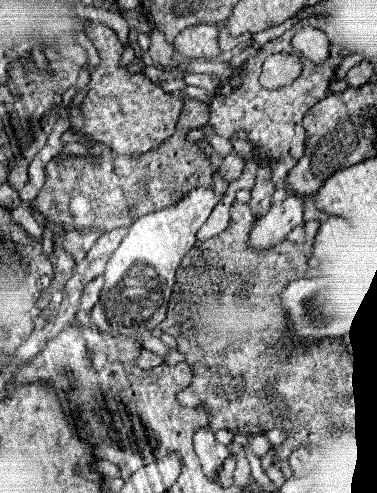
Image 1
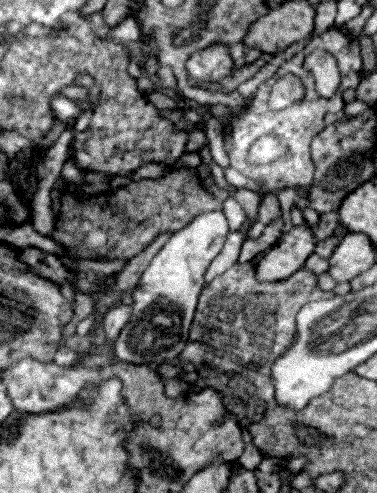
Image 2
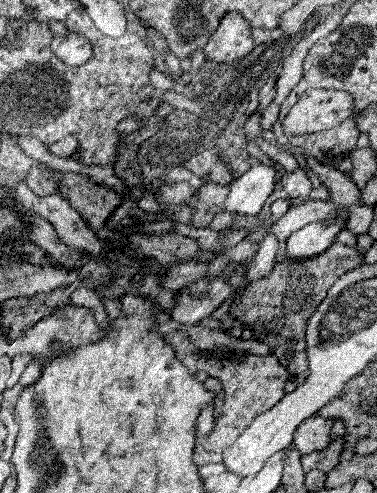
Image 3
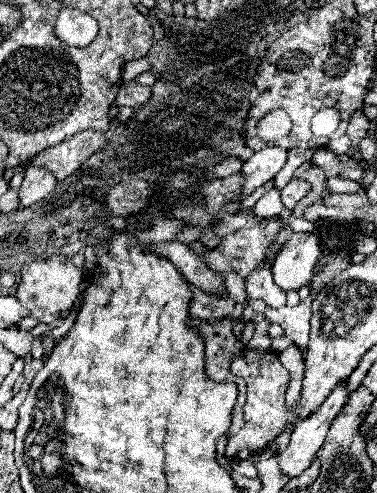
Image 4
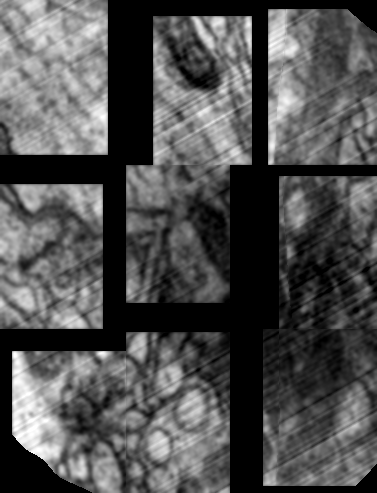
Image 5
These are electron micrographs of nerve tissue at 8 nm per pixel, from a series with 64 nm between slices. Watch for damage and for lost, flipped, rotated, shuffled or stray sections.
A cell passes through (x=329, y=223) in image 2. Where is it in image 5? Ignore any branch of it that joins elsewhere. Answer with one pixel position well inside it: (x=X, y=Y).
(x=135, y=476)

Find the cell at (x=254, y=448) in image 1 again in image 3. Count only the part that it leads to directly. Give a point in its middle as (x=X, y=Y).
(x=328, y=460)

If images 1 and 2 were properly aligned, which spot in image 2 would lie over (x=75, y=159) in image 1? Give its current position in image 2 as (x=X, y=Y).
(x=89, y=193)

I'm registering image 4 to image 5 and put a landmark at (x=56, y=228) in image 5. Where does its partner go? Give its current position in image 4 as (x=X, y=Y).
(x=227, y=357)

